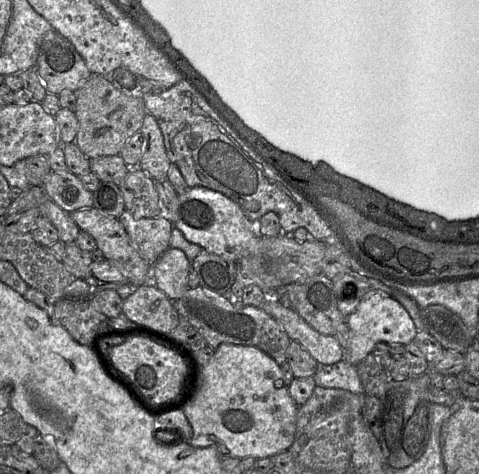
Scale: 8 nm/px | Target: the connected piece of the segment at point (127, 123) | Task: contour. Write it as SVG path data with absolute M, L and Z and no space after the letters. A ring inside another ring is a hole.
M102 75L91 77L76 91L78 129L75 144L89 159L118 155L128 139L140 131L147 110L142 97L128 95Z

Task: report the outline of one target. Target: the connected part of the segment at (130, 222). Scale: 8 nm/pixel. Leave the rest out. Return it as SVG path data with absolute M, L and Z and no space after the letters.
M124 211L118 218L140 256L154 265L170 247L173 224L165 217L135 218Z

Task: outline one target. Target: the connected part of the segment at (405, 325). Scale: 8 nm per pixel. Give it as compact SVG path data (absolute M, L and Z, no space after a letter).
M384 293L366 295L355 310L346 318L349 328L350 342L344 351L346 362L358 365L370 354L378 342L406 345L414 340L417 329L408 311L393 297Z

